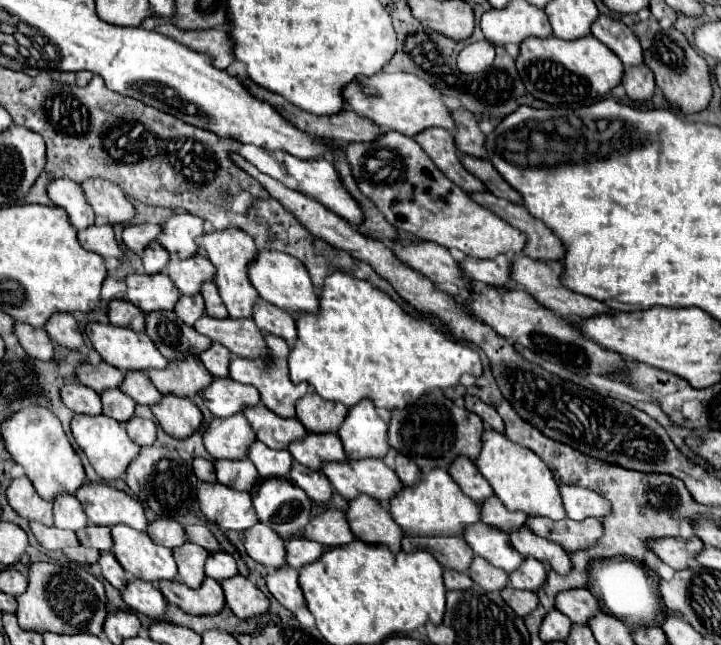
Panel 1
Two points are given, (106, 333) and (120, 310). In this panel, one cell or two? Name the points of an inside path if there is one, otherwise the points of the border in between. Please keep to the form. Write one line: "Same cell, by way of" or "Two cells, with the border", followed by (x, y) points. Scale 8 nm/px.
Two cells, with the border (106, 321), (108, 323), (114, 324), (115, 326), (130, 328), (135, 332), (145, 331)

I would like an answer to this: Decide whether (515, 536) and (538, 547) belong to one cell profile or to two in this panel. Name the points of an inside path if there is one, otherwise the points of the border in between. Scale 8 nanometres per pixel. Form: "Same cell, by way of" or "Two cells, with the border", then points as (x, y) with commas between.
Same cell, by way of (522, 546)

